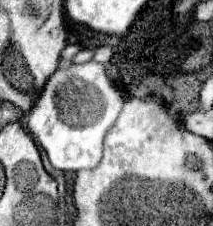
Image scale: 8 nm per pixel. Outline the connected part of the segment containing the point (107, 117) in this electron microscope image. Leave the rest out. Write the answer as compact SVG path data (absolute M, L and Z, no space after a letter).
M88 61L84 65L66 65L48 79L40 99L34 103L30 115L26 117L26 127L34 143L46 151L54 169L94 169L102 159L104 137L118 119L122 105L124 97L110 83L100 63Z

